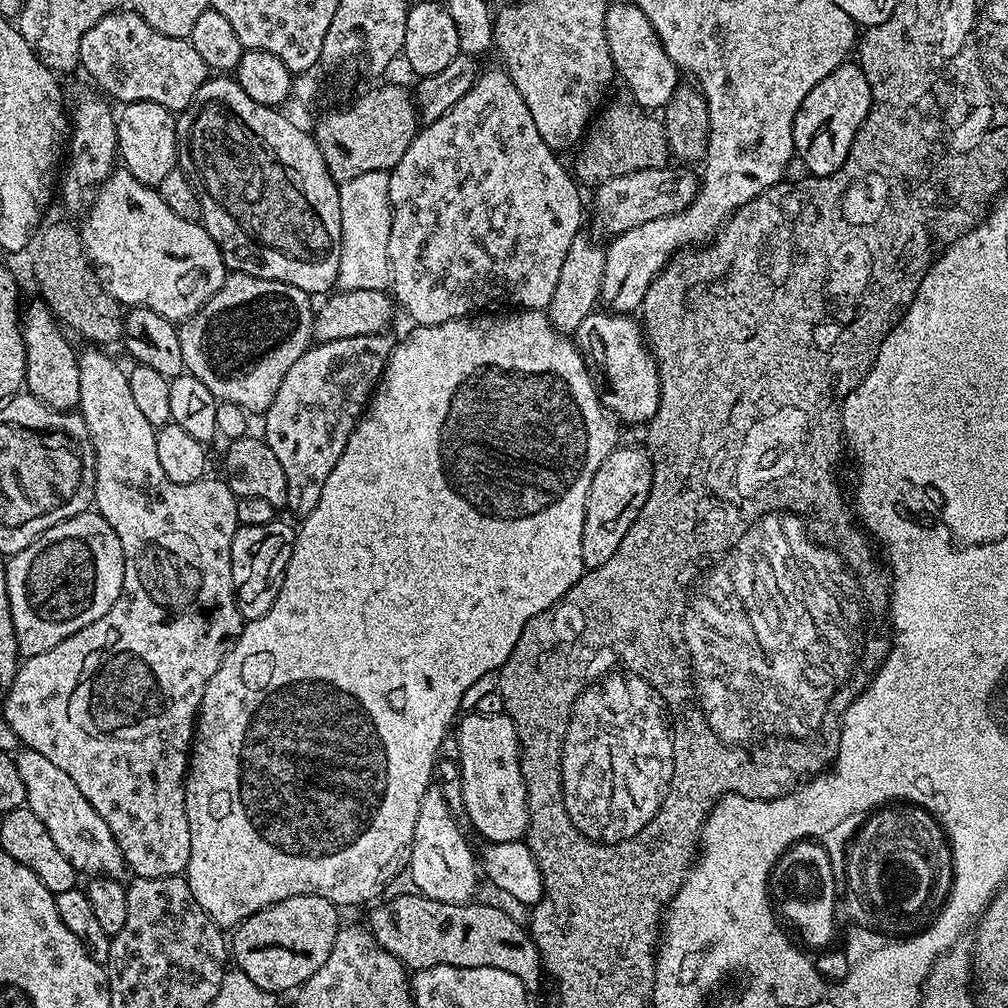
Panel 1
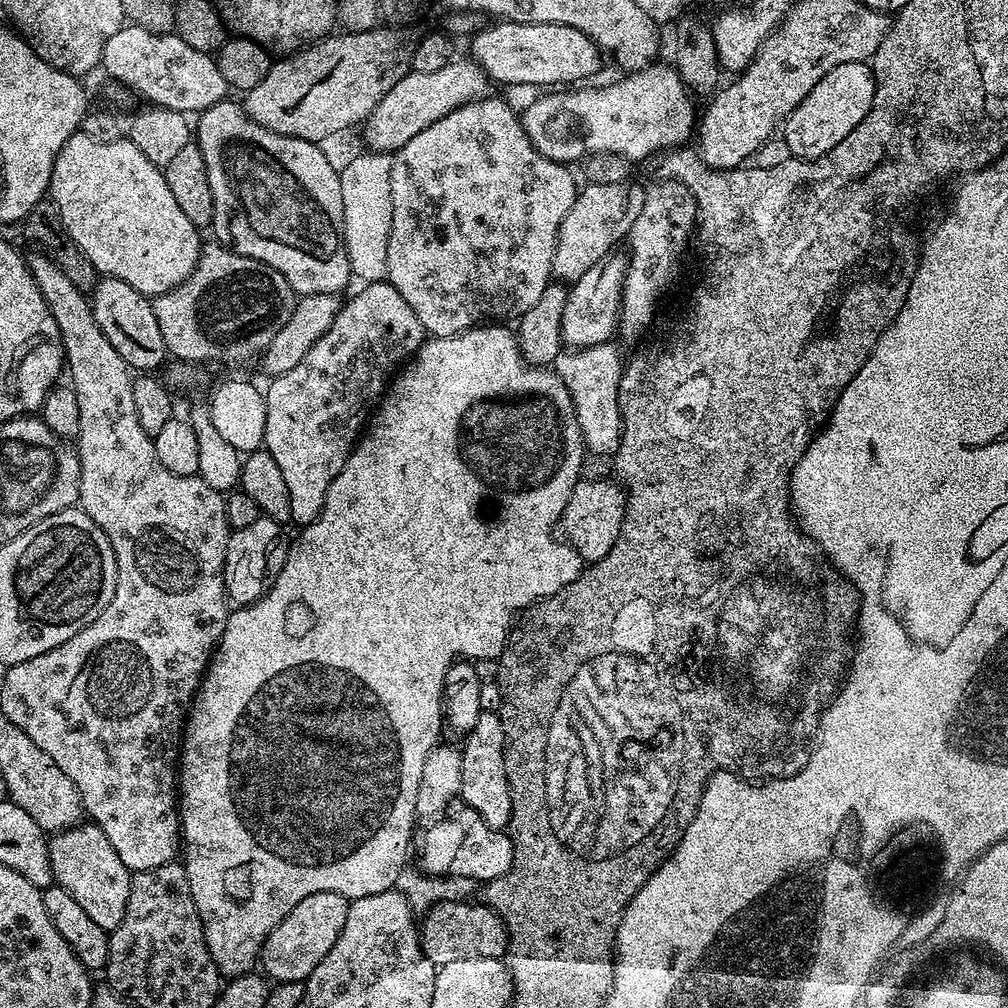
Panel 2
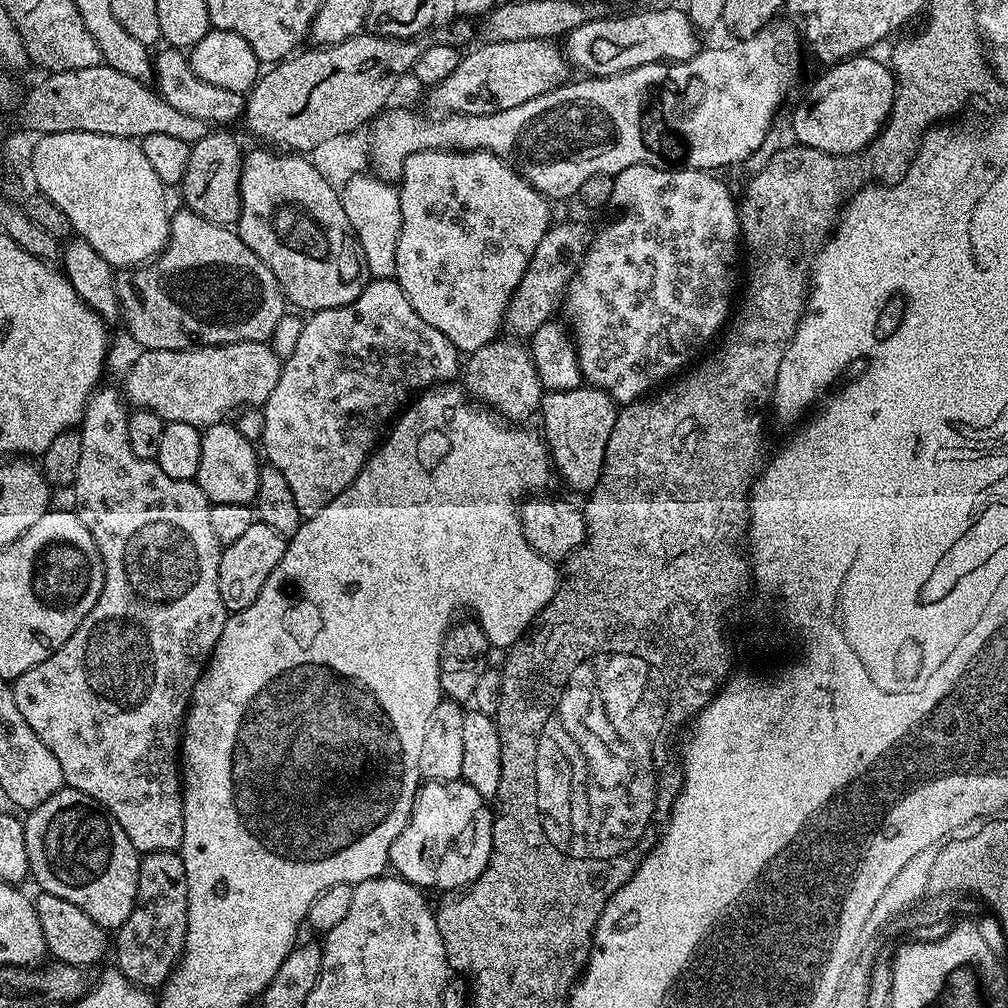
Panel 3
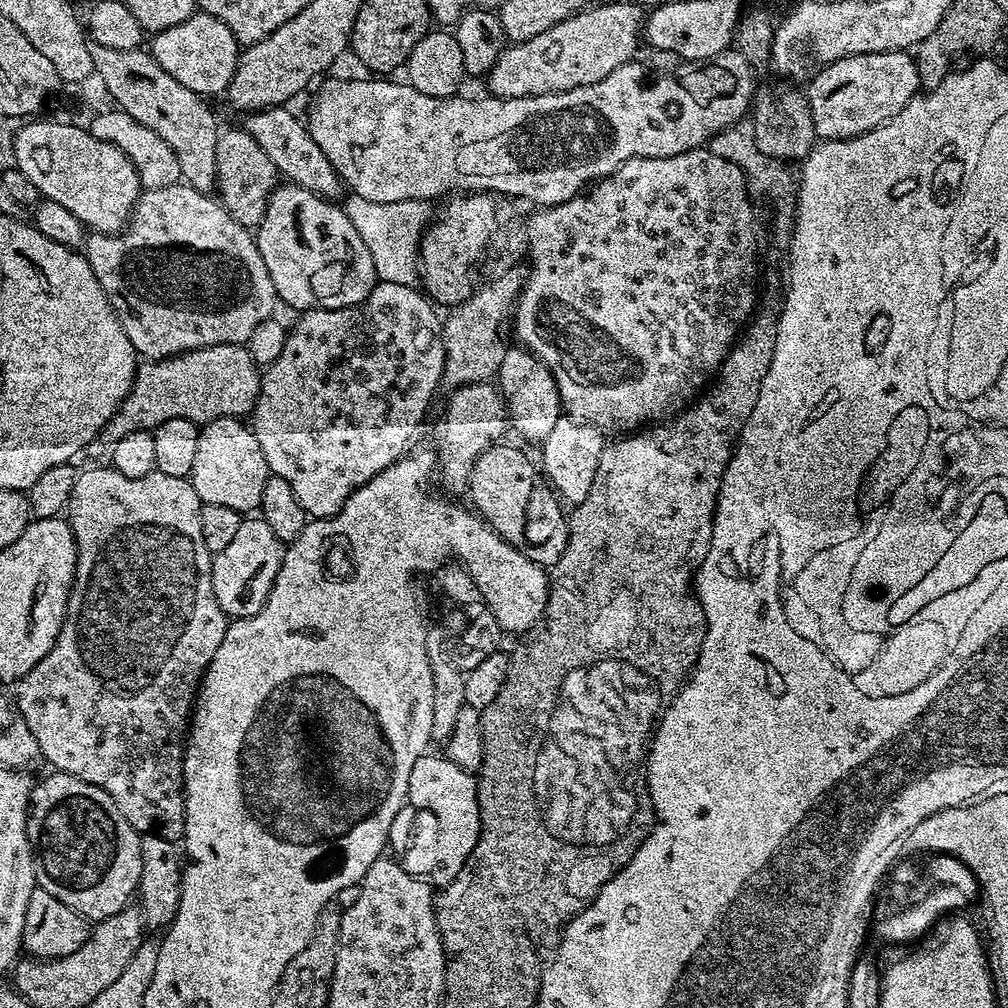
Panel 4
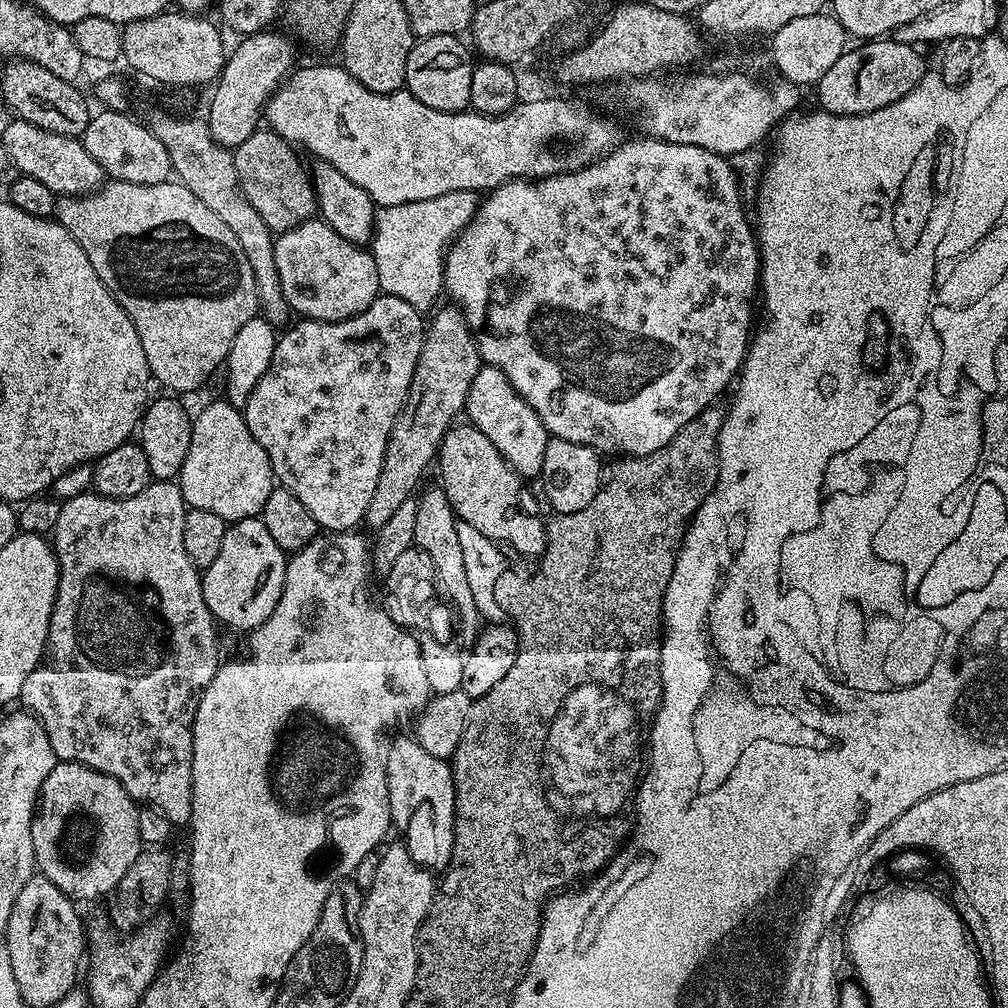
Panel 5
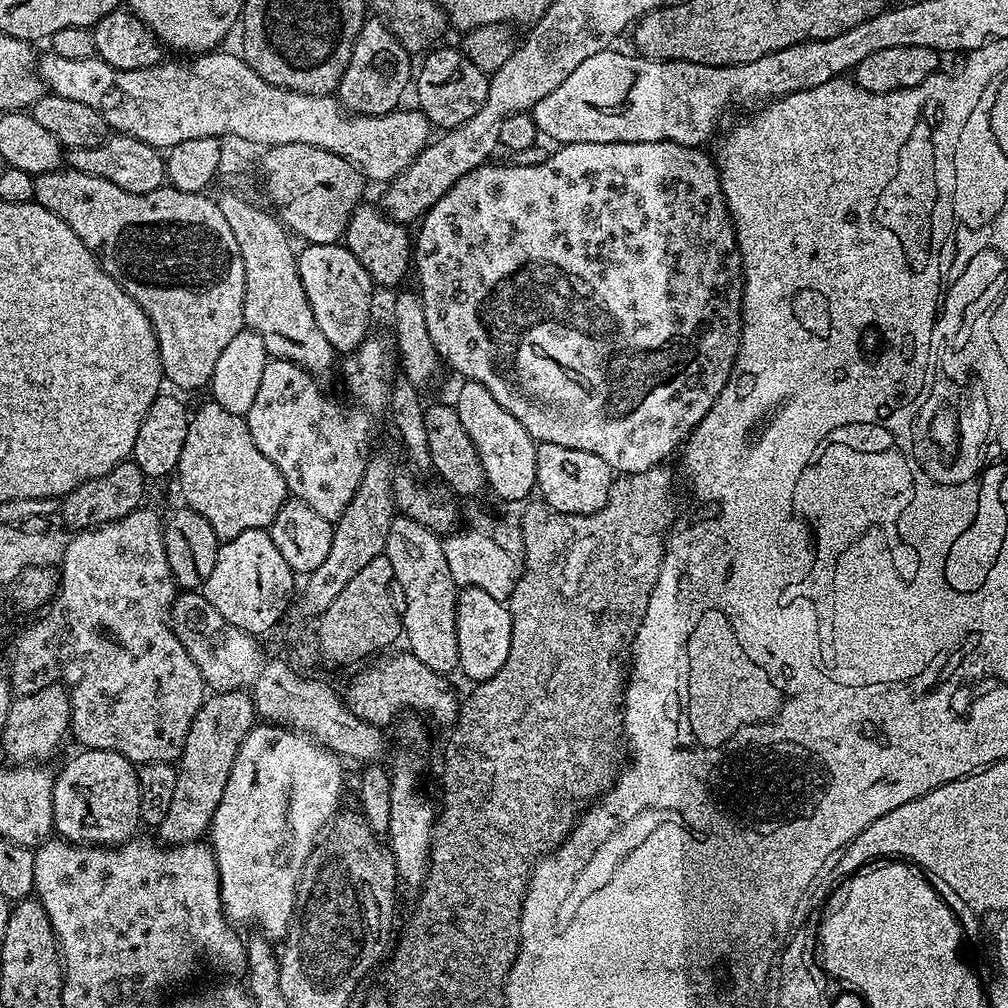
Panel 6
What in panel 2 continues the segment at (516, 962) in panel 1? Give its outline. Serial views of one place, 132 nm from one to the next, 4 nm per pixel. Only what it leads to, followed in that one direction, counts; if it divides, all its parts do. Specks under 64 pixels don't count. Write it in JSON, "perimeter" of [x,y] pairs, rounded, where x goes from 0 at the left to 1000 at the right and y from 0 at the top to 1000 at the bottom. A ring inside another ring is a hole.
{"perimeter":[[[444,894],[431,898],[420,906],[416,918],[417,938],[434,958],[442,954],[450,954],[458,950],[490,950],[497,951],[504,943],[504,920],[500,912],[489,901],[479,895]]]}

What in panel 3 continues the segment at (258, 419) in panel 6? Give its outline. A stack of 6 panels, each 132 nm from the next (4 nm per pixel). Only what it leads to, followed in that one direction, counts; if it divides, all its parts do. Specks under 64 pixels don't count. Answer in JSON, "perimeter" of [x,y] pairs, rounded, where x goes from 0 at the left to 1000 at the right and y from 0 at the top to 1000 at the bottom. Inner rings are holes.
{"perimeter":[[[366,277],[362,281],[359,292],[355,292],[355,296],[351,296],[351,300],[347,300],[343,304],[321,306],[317,310],[309,311],[302,318],[296,339],[293,342],[292,351],[281,358],[281,365],[275,382],[269,388],[267,397],[260,402],[260,410],[262,412],[261,451],[264,453],[264,456],[264,451],[266,451],[265,459],[269,463],[275,464],[279,468],[280,474],[284,474],[284,478],[292,490],[292,498],[296,501],[299,513],[311,512],[315,510],[315,506],[327,502],[327,498],[331,498],[331,494],[335,494],[335,490],[339,490],[339,486],[343,486],[349,481],[351,474],[355,474],[359,462],[364,458],[365,453],[373,447],[379,434],[382,432],[383,426],[392,418],[398,406],[414,391],[451,378],[457,365],[457,350],[448,342],[446,335],[442,335],[442,331],[438,331],[438,327],[431,327],[431,323],[427,323],[427,319],[421,318],[420,315],[415,315],[415,308],[411,308],[411,304],[407,304],[399,284],[394,282],[392,277]]]}

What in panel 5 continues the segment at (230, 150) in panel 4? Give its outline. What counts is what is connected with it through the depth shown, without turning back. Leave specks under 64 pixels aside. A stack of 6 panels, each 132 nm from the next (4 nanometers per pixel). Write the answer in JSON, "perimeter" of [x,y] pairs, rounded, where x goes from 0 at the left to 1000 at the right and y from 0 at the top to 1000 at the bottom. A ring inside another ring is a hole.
{"perimeter":[[[256,129],[244,137],[230,151],[232,169],[236,173],[238,188],[244,192],[248,204],[260,212],[260,220],[272,232],[296,224],[314,213],[313,189],[305,162],[298,160],[293,146],[269,129]]]}

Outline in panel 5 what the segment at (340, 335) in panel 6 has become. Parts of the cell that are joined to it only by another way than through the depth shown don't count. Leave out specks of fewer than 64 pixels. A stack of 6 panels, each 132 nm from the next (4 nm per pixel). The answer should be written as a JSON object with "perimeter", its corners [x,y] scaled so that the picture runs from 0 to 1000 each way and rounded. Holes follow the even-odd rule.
{"perimeter":[[[311,216],[291,226],[285,226],[273,235],[272,264],[276,268],[280,292],[295,314],[308,317],[342,317],[361,310],[378,293],[375,284],[375,268],[371,256],[364,245],[348,242],[339,232],[335,232],[321,218]]]}

